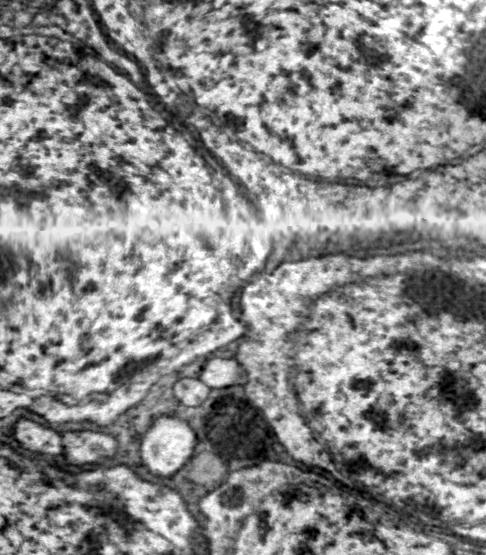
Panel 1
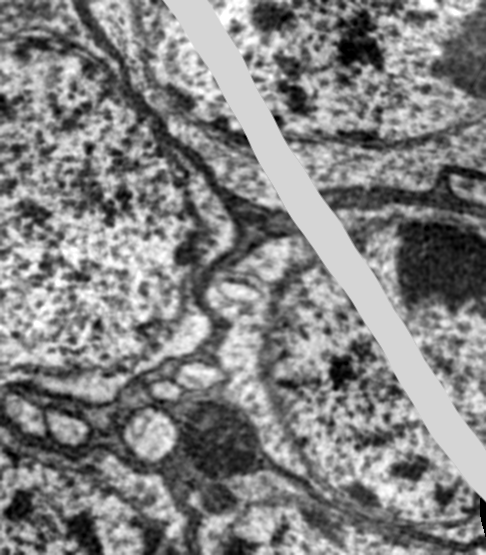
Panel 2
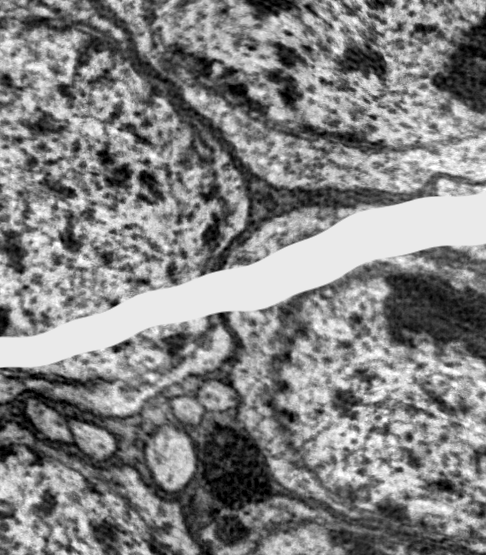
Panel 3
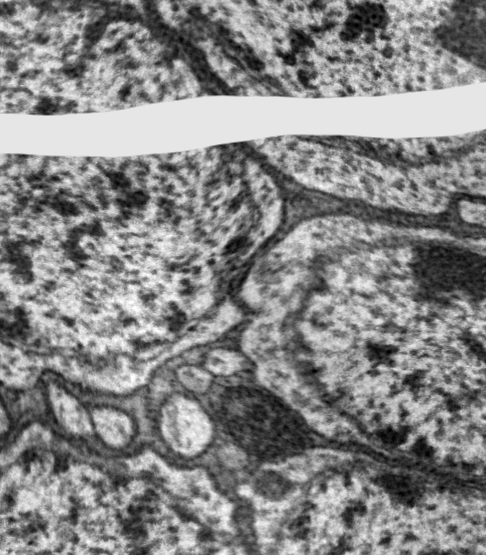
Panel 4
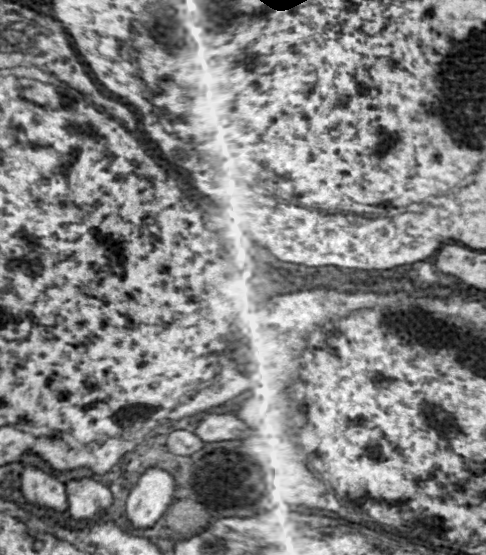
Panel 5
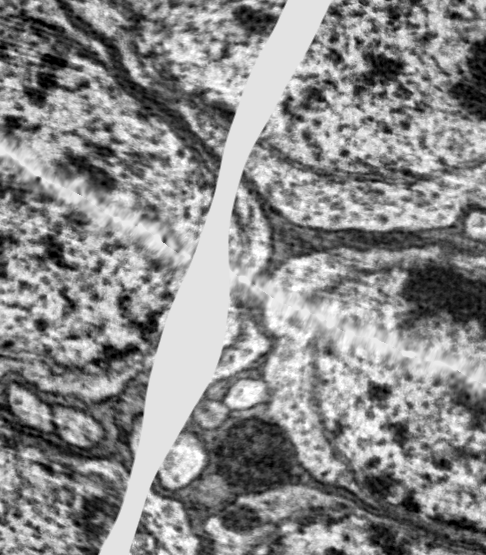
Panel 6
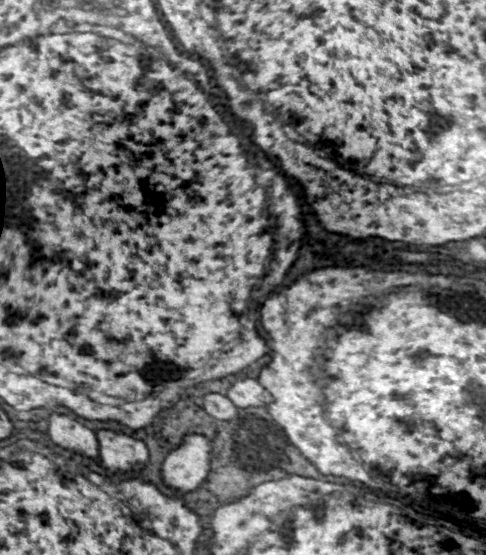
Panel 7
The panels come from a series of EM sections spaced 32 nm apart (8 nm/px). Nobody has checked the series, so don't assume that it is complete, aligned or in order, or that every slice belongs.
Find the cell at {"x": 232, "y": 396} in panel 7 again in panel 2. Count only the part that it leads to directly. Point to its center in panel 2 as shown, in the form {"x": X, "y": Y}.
{"x": 195, "y": 376}

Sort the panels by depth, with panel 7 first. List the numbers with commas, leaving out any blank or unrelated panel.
7, 5, 1, 6, 4, 3, 2

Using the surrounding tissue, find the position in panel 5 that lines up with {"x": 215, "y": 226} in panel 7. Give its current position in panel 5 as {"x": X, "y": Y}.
{"x": 179, "y": 269}

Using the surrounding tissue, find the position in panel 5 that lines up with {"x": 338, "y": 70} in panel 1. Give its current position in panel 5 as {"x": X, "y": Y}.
{"x": 334, "y": 109}

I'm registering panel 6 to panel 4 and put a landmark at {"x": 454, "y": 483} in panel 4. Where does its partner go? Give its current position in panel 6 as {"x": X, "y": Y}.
{"x": 442, "y": 544}

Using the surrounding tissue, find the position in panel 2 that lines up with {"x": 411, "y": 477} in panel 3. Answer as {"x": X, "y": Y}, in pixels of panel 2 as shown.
{"x": 382, "y": 461}

